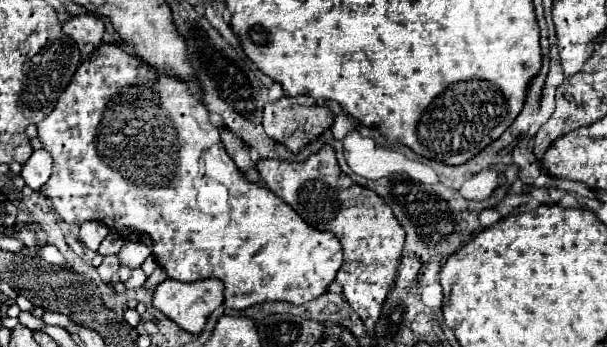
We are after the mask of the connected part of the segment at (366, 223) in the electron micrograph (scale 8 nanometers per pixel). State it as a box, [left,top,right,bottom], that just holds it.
[256,144,406,330]

